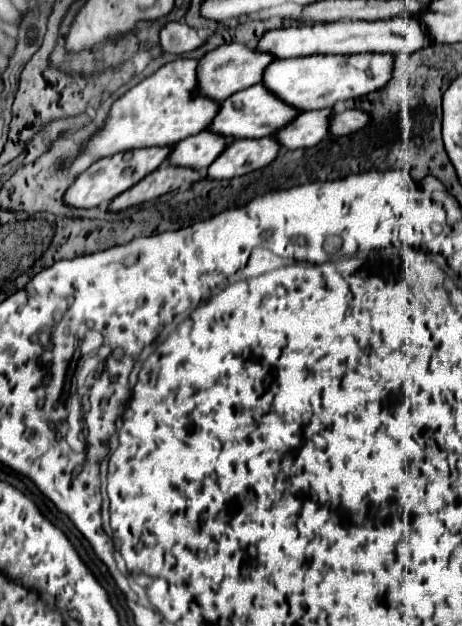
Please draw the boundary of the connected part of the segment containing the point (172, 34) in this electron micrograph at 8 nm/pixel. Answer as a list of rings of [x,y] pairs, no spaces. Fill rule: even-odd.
[[[166,22],[160,30],[160,46],[164,52],[182,54],[202,46],[198,32],[182,22]]]

